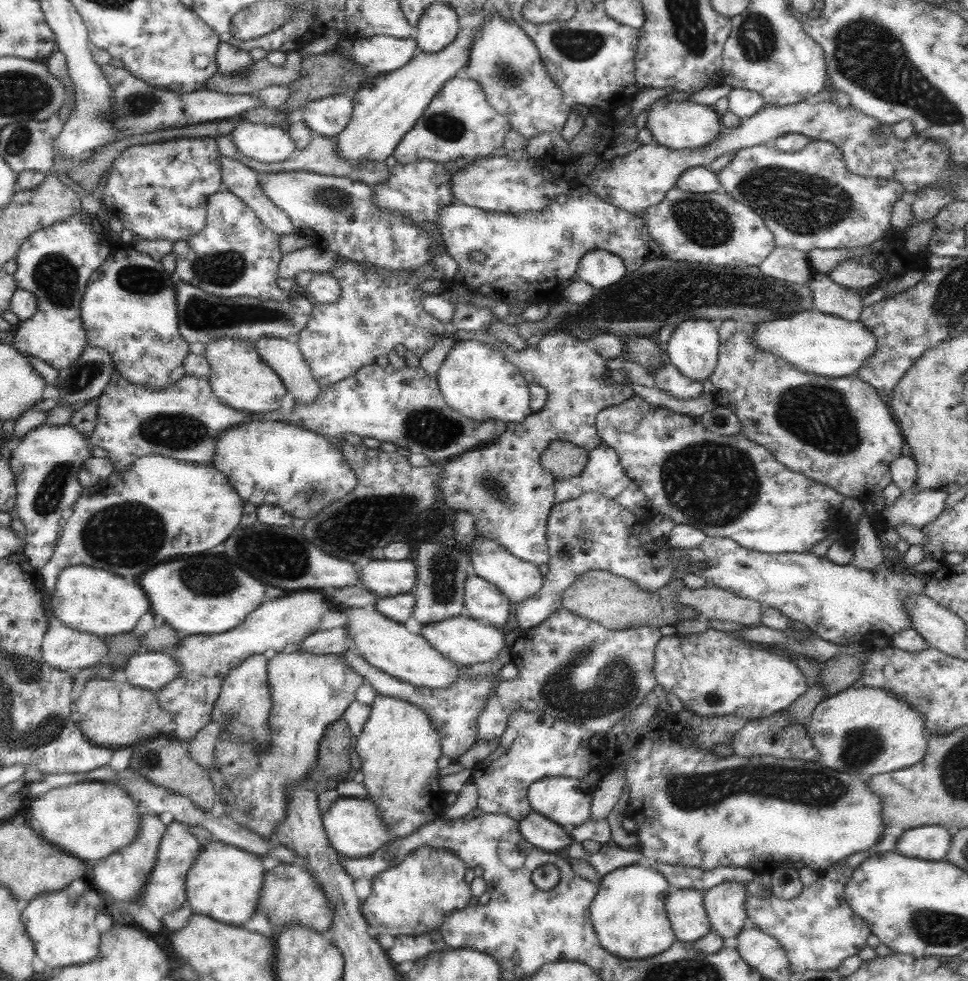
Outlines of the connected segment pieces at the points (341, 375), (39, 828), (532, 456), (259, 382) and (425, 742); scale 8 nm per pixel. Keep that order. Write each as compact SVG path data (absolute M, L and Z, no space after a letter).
M447 252L435 254L427 264L413 270L411 276L405 276L405 278L381 278L373 270L363 270L359 264L343 260L343 256L335 256L335 266L329 270L329 276L333 276L333 280L339 284L339 290L341 290L339 298L333 304L317 304L317 306L313 306L311 318L305 324L305 328L299 332L297 342L295 342L299 346L299 352L303 354L305 362L309 364L309 370L311 370L313 378L317 380L319 388L325 390L327 386L331 386L331 384L335 384L339 380L355 376L355 372L359 368L363 368L367 364L375 364L377 356L389 354L399 344L407 352L411 352L415 358L421 358L423 354L429 352L429 348L435 342L439 342L441 338L447 336L445 330L443 330L443 324L425 314L425 310L421 306L421 300L423 300L425 292L417 288L425 280L457 278L457 264L449 258Z
M75 782L67 788L53 788L37 800L27 804L29 826L51 846L77 856L83 862L87 860L105 860L113 852L125 848L137 836L141 814L125 788L111 782Z
M553 328L537 342L537 346L527 346L523 352L511 350L507 344L495 340L495 336L481 330L457 330L455 338L457 342L477 340L497 348L505 360L517 368L525 384L545 390L547 400L539 412L521 420L521 424L505 424L505 432L495 442L447 460L439 476L441 498L455 512L463 510L475 516L475 538L483 536L529 564L547 564L545 526L549 510L555 506L555 476L543 470L539 458L551 442L567 442L587 452L599 448L601 438L595 428L597 414L631 398L633 390L627 384L611 384L605 360L597 350L591 350L567 330Z
M215 340L205 346L203 356L209 362L209 386L211 394L217 398L217 402L225 404L233 410L245 410L245 412L275 412L283 400L285 386L279 380L279 376L261 360L261 356L255 350L253 342L243 340Z
M377 694L369 718L353 742L355 754L357 754L357 766L361 768L363 786L367 792L367 800L373 802L375 810L381 814L385 826L389 828L391 838L405 838L413 832L417 832L421 826L429 824L433 818L441 818L445 806L445 792L439 790L439 774L437 774L437 760L441 758L441 742L439 736L425 712L417 708L415 704L409 704L405 700L389 698Z

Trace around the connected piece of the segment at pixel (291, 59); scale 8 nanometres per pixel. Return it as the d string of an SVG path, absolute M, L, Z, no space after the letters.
M289 52L285 64L271 66L267 60L257 60L245 76L223 76L215 72L205 90L221 94L253 94L269 86L291 88L301 78L301 52Z

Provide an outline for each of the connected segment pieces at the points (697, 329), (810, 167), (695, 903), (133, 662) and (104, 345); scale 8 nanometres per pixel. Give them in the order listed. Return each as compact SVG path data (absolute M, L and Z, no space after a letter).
M697 318L697 320L687 320L687 322L681 322L679 326L673 328L667 344L665 344L665 350L663 350L663 356L669 364L673 364L683 376L687 376L689 380L699 380L703 384L703 380L707 380L717 364L717 356L719 356L719 330L715 330L715 326L709 322L709 320L703 320L703 318Z
M809 142L799 152L779 152L773 144L761 144L753 148L741 148L735 152L733 160L723 166L717 174L719 186L717 194L727 194L733 200L753 208L765 226L771 230L775 248L795 248L797 252L811 252L813 248L833 250L833 248L863 248L871 246L885 236L891 228L891 210L901 196L905 196L905 188L895 180L873 180L865 176L851 174L845 168L841 150L831 142Z
M671 890L665 900L665 912L675 942L691 946L711 932L703 896L697 890Z
M139 652L127 660L123 672L129 684L157 692L179 674L179 664L171 654Z
M121 246L117 252L109 254L109 258L105 258L105 262L91 274L91 280L79 304L79 316L83 332L87 336L87 348L95 346L105 350L111 356L117 374L131 384L139 384L151 390L173 386L179 378L185 376L183 360L189 356L187 342L181 338L177 328L177 284L177 274L169 276L163 270L161 262L155 262L149 256L133 252L131 246Z

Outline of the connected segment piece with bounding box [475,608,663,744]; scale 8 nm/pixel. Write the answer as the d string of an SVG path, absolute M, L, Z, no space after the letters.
M563 608L547 616L537 628L529 628L521 632L511 646L511 662L517 666L517 676L513 680L501 680L495 686L493 696L487 700L483 712L477 718L477 744L495 742L507 728L509 718L519 712L541 712L545 716L553 716L557 720L565 720L569 724L577 724L587 732L597 736L607 734L619 720L629 716L643 700L653 694L655 674L653 674L653 652L657 642L663 636L659 628L627 628L627 630L609 630L601 624L575 616Z

